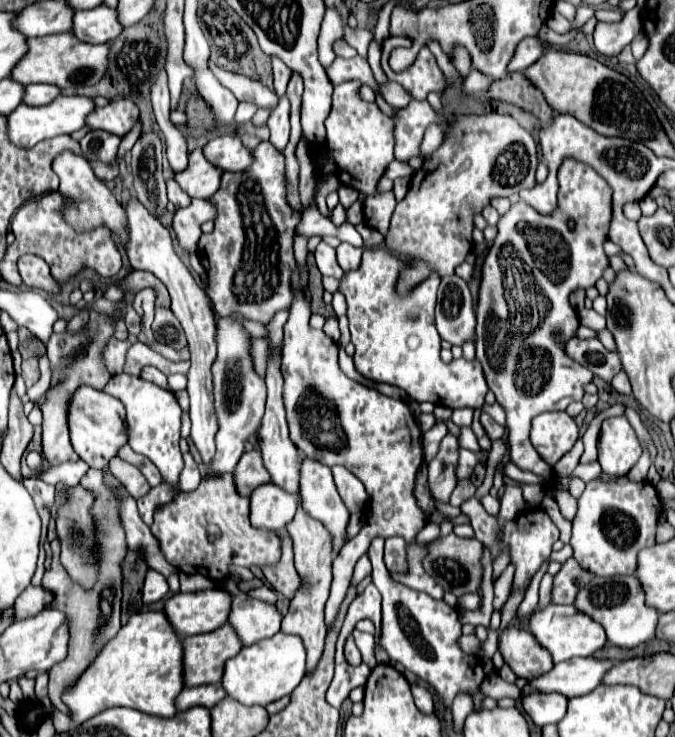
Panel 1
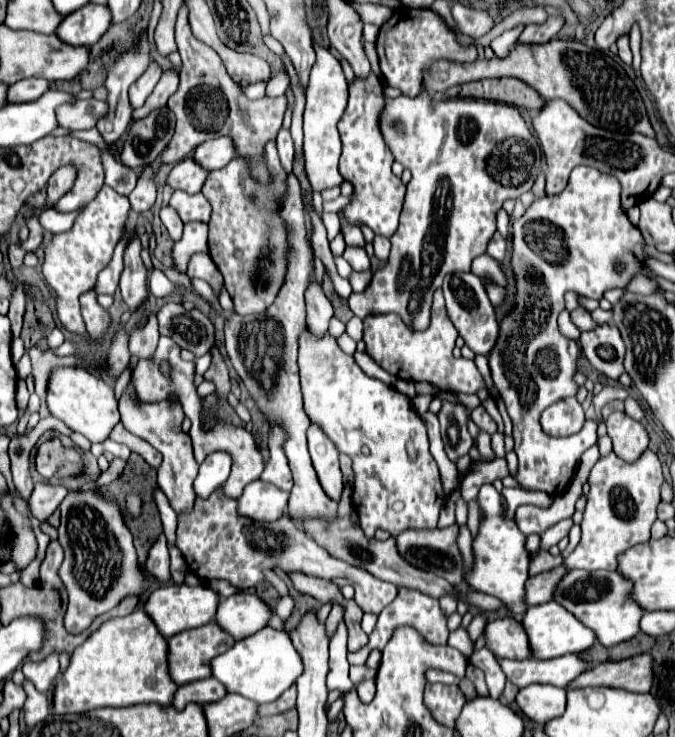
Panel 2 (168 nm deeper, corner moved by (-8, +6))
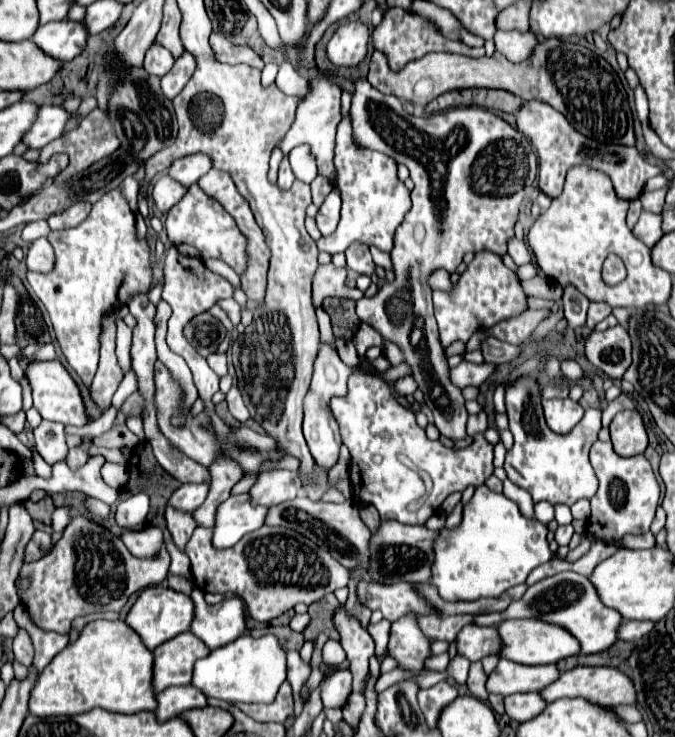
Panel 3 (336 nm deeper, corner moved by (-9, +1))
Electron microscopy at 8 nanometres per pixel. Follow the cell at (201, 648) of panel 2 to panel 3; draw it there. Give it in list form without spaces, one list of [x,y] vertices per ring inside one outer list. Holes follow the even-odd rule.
[[[179,634],[153,650],[153,686],[163,692],[169,686],[191,684],[191,670],[199,658],[211,654],[195,634]]]

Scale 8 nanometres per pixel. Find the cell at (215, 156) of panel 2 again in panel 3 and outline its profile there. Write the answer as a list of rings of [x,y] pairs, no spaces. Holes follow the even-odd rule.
[[[191,154],[171,164],[169,176],[189,186],[195,184],[199,178],[203,178],[203,174],[207,174],[209,170],[211,170],[211,158],[207,158],[207,154]]]

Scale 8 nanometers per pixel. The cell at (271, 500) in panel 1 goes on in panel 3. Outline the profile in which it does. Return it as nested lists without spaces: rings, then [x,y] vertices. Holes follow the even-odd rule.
[[[247,492],[227,498],[217,510],[213,546],[215,548],[235,546],[241,540],[241,536],[265,524],[267,510],[269,508],[265,506],[253,506],[251,496]]]

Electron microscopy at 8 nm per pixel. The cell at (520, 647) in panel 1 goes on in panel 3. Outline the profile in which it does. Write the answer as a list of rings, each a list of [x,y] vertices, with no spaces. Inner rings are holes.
[[[469,624],[465,626],[459,634],[457,634],[457,650],[469,658],[471,662],[477,662],[477,660],[483,660],[485,656],[499,656],[499,650],[501,650],[501,642],[499,642],[499,632],[495,626],[475,626],[475,624]]]

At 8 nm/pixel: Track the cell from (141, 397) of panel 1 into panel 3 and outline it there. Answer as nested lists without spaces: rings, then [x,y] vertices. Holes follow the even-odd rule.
[[[167,506],[167,528],[173,536],[173,542],[177,544],[177,548],[185,548],[187,538],[193,534],[195,526],[195,518],[191,518],[191,512],[183,512],[183,510],[175,510],[173,506]]]

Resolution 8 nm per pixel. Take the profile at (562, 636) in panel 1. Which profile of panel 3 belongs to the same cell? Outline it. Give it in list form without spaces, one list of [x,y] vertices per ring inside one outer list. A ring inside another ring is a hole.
[[[519,618],[519,620],[505,620],[497,626],[503,648],[501,658],[519,662],[519,664],[557,664],[563,658],[579,654],[579,642],[563,630],[563,626],[551,626],[551,622],[539,622],[539,618]]]

